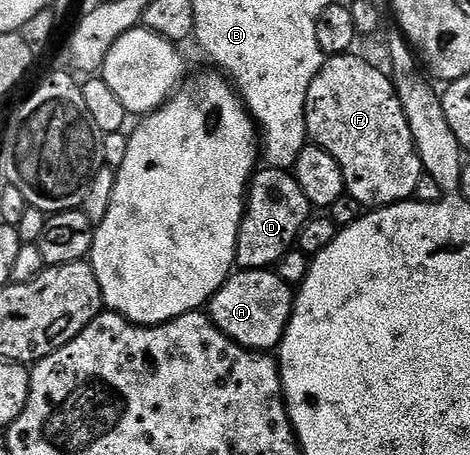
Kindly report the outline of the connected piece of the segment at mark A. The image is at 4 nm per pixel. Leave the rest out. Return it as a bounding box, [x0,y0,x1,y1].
[209,269,295,352]

